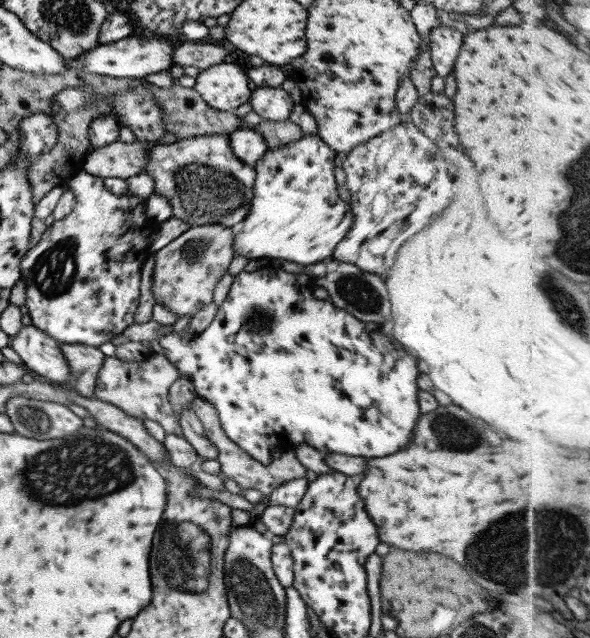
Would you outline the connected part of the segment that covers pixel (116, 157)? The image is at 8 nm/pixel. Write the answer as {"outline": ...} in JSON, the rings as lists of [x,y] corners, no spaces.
{"outline":[[[165,134],[157,143],[145,143],[135,140],[131,144],[113,142],[87,153],[82,171],[99,178],[121,178],[126,180],[142,173],[146,164],[146,152],[158,144],[171,144],[178,139],[173,134]]]}

